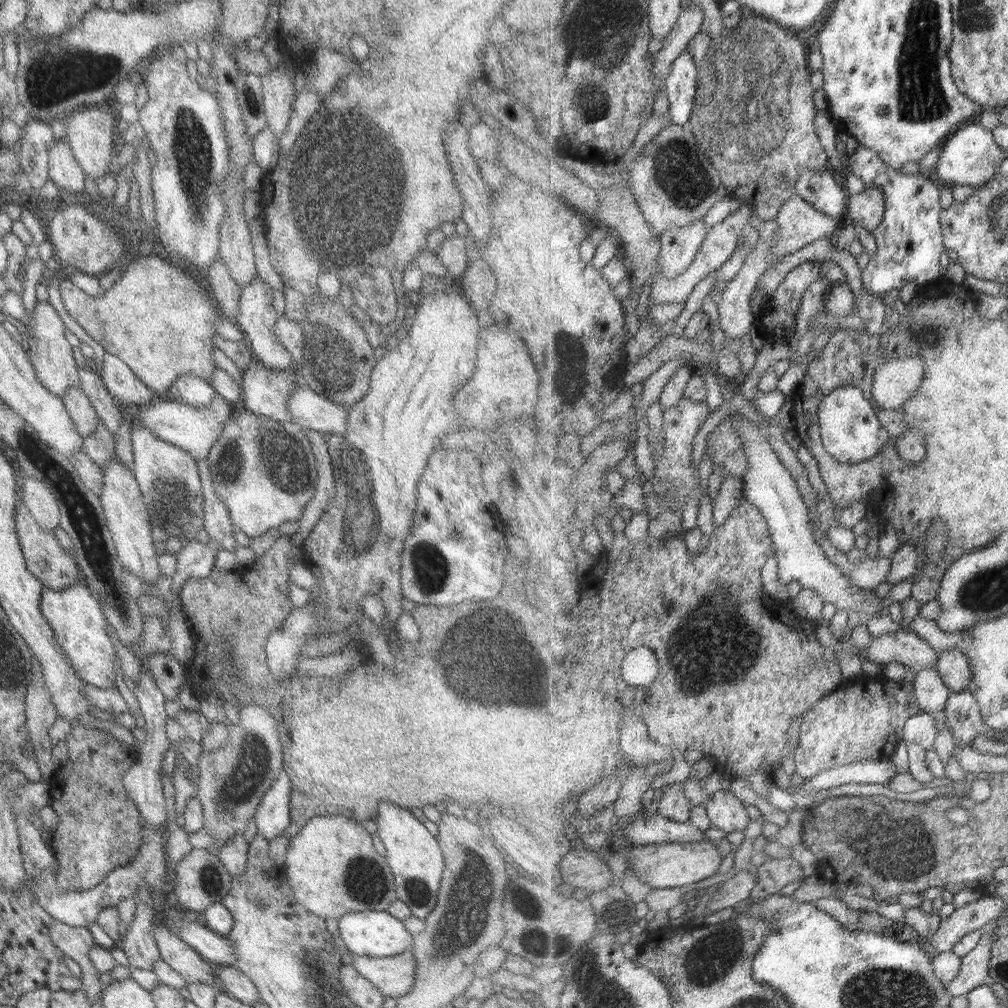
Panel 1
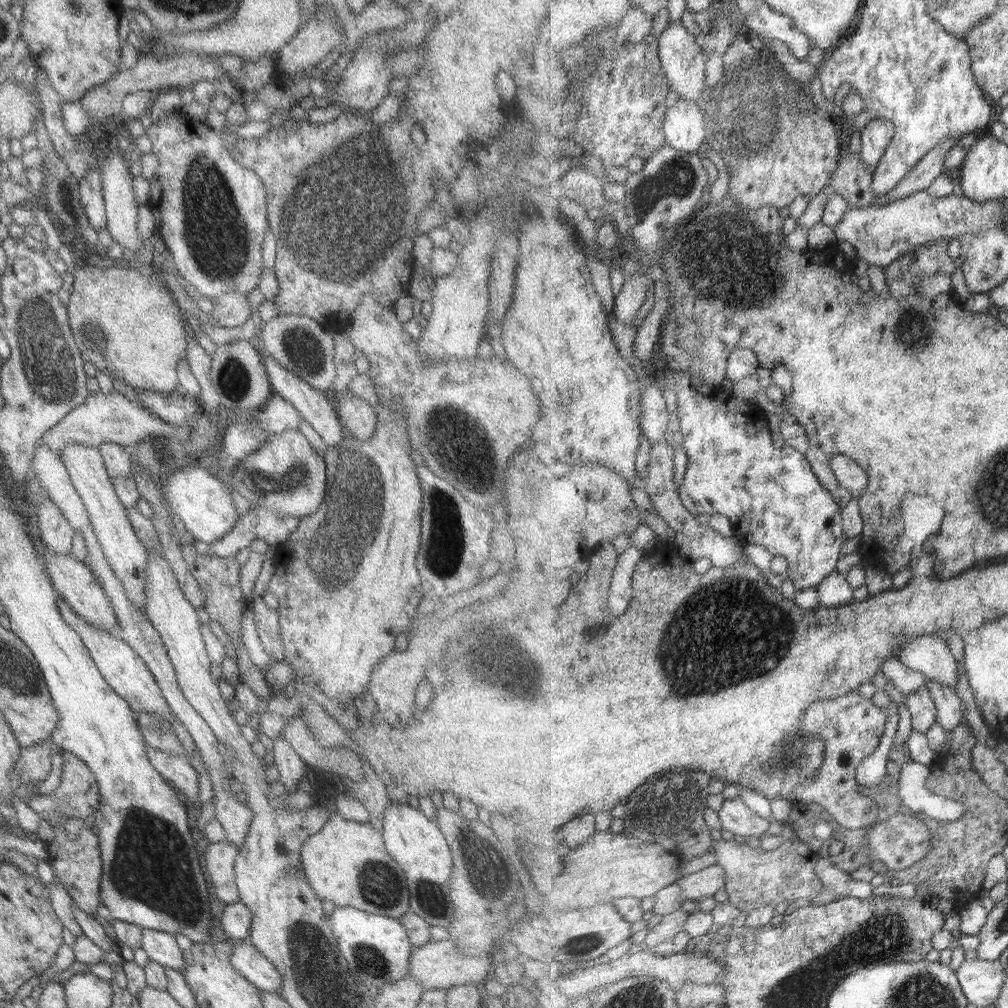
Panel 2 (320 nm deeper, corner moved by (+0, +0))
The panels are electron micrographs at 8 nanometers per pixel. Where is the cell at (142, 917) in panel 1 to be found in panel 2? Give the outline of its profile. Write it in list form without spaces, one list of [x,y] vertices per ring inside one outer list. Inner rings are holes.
[[[142,929],[140,947],[145,951],[148,960],[176,971],[185,967],[181,949],[174,939],[174,934],[159,930]]]

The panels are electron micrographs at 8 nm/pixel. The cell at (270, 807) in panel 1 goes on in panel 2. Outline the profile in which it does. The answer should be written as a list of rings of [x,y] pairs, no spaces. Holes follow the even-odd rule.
[[[281,738],[273,739],[273,750],[271,750],[269,763],[279,772],[279,782],[285,789],[294,789],[301,776],[307,774],[307,769],[300,756],[293,748]]]

